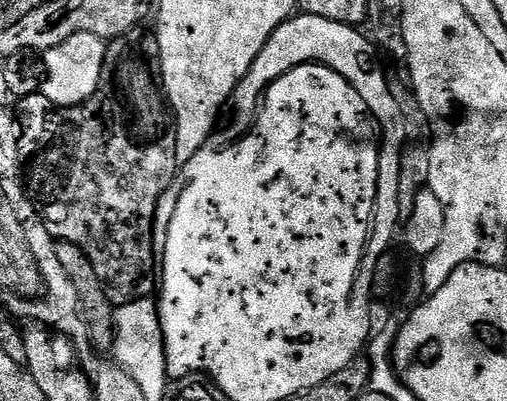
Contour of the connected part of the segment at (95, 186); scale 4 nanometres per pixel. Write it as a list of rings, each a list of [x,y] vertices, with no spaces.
[[[135,29],[124,33],[118,39],[109,40],[106,60],[102,66],[100,85],[92,97],[88,97],[77,107],[68,107],[61,112],[62,120],[58,123],[58,140],[51,147],[43,150],[45,156],[38,167],[28,167],[28,191],[36,204],[42,221],[46,225],[46,232],[56,241],[76,245],[92,261],[92,269],[96,269],[96,277],[106,289],[115,308],[128,305],[132,301],[151,298],[156,291],[156,247],[154,251],[154,218],[158,215],[158,202],[166,195],[166,190],[180,175],[180,164],[177,157],[176,125],[174,112],[170,100],[166,98],[166,91],[162,88],[162,62],[160,61],[160,45],[158,36],[153,30],[142,31]]]

